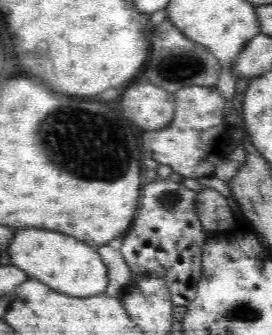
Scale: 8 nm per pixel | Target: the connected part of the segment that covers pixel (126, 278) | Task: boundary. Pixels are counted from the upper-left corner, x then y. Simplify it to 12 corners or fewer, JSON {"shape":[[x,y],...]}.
{"shape":[[103,245],[104,293],[120,299],[134,275],[119,250]]}

